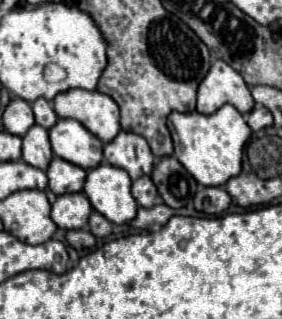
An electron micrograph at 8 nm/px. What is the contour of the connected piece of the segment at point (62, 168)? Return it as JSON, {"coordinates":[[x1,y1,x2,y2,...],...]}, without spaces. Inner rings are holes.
{"coordinates":[[54,157,46,169,48,175,48,189,56,195,64,193,78,193,84,187,86,171,74,163,68,163,60,157]]}

